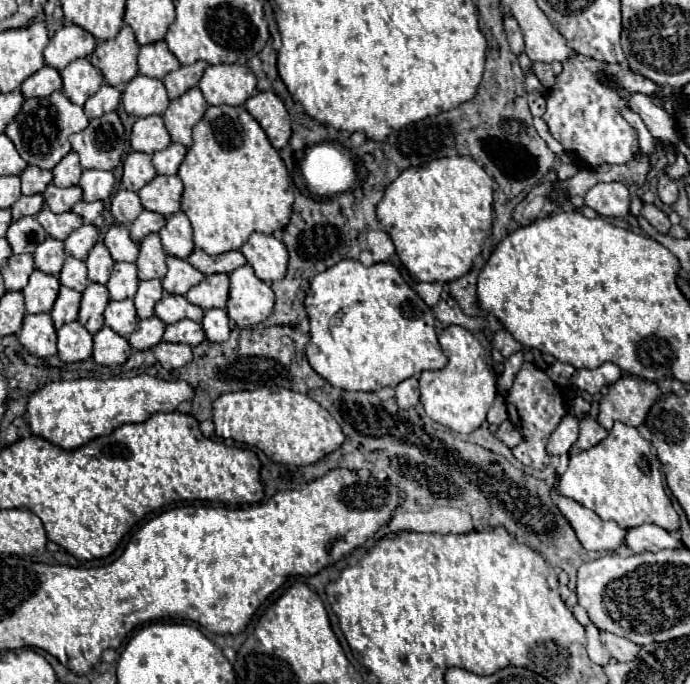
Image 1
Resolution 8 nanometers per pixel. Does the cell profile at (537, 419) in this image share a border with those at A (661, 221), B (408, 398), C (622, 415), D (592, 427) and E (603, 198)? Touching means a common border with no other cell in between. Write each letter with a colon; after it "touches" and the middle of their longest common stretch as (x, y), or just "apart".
A: apart
B: apart
C: apart
D: apart
E: apart

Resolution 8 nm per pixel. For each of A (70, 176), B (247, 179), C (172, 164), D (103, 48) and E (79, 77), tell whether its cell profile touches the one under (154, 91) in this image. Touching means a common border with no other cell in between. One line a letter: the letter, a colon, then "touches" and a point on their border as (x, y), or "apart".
A: apart
B: apart
C: apart
D: touches (130, 80)
E: apart

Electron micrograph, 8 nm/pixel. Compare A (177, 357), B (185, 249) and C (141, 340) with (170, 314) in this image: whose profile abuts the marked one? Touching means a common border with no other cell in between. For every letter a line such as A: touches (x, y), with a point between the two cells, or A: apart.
A: apart
B: apart
C: touches (161, 319)

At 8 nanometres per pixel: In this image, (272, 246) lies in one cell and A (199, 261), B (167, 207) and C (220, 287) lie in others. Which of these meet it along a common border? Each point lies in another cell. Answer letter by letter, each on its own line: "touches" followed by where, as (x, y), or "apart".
A: touches (244, 256)
B: apart
C: apart

